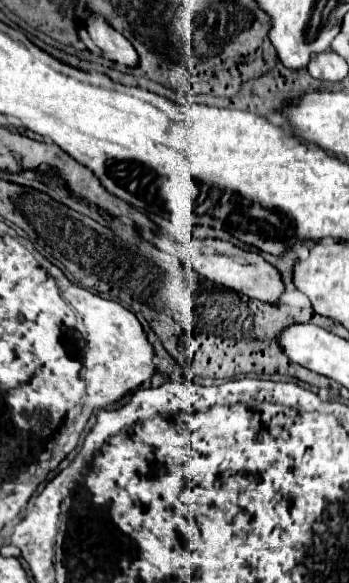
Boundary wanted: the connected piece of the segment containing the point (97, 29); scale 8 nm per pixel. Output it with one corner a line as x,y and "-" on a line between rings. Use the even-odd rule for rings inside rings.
90,16
90,20
86,20
86,26
78,30
78,36
90,52
128,68
138,66
138,54
134,46
104,20

